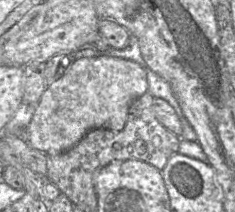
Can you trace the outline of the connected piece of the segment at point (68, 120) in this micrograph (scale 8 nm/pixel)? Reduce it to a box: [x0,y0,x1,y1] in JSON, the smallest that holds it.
[24,55,147,154]

